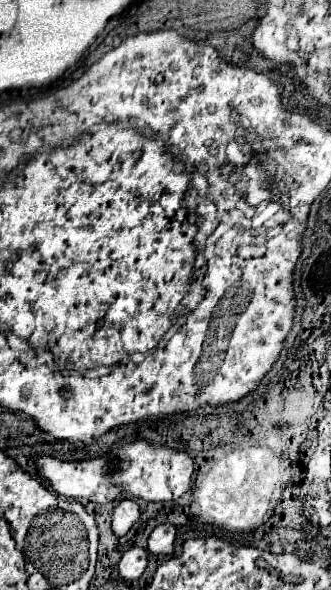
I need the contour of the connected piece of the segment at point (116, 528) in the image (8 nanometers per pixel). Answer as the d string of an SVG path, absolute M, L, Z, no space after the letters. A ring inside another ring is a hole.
M125 498L121 500L115 510L113 510L113 532L117 536L125 536L129 532L129 528L139 520L141 512L139 512L139 506L137 502Z

